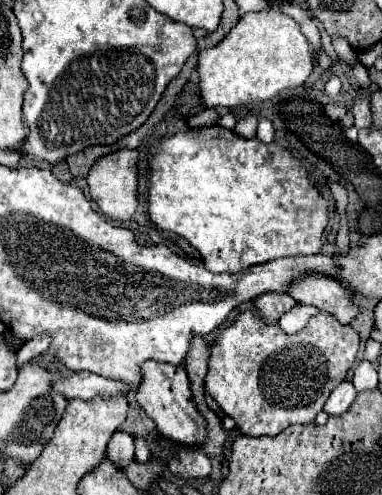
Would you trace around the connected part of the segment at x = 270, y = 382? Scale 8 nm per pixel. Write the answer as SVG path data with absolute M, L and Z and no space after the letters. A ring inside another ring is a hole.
M252 310L242 312L212 338L206 394L236 422L244 436L276 436L292 424L312 424L328 394L344 382L358 352L358 334L320 312L298 334L286 334Z

